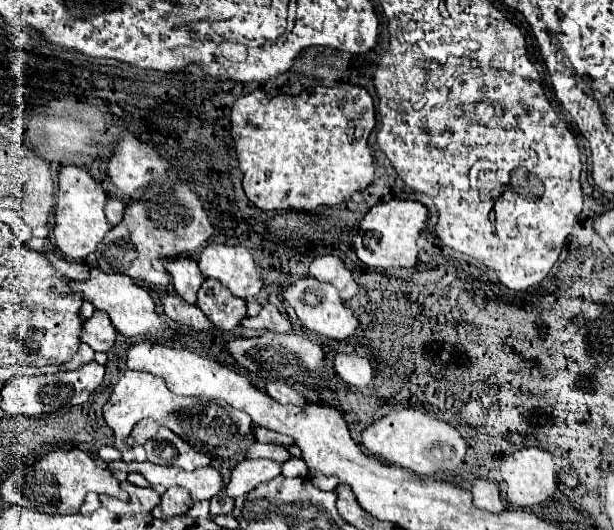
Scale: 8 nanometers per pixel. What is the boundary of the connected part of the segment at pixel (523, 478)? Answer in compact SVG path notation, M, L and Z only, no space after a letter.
M521 448L521 450L513 452L511 456L507 456L503 460L499 470L501 470L501 478L505 482L505 494L509 492L509 482L511 482L511 506L513 508L537 506L537 504L545 502L547 498L551 498L553 492L557 490L553 456L547 450L541 450L541 448Z

